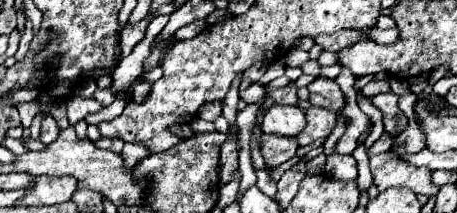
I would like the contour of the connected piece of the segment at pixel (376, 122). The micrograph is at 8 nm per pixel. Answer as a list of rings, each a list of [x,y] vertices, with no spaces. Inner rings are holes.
[[[368,98],[357,100],[360,109],[370,118],[372,130],[365,140],[365,147],[368,149],[382,135],[384,131],[382,112],[374,107]]]

